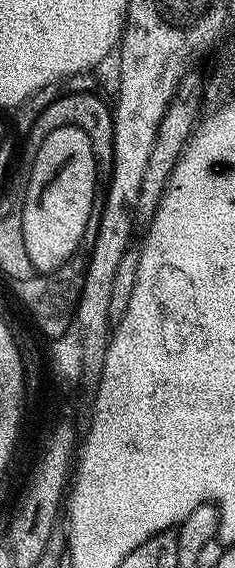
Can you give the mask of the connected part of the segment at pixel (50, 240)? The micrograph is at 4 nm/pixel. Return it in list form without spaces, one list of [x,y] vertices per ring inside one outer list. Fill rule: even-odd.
[[[76,126],[52,130],[36,154],[22,202],[24,248],[35,273],[51,274],[69,262],[84,238],[93,190],[99,183],[92,142]]]

